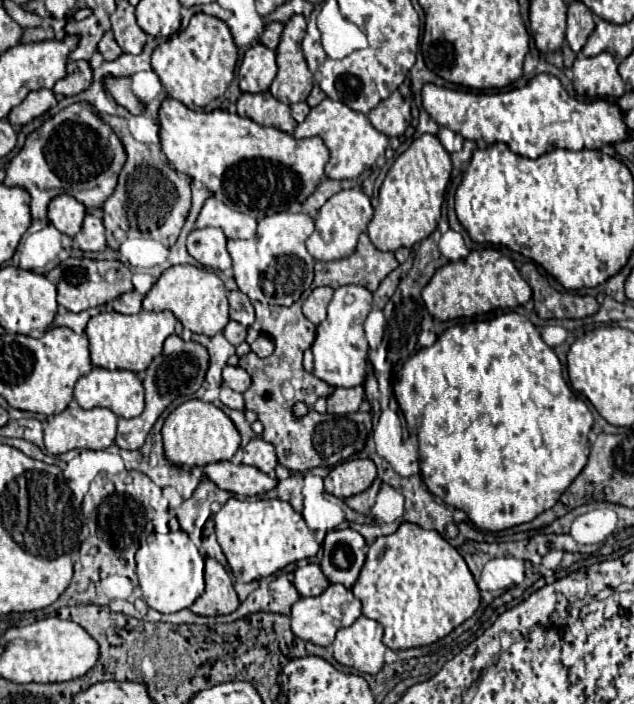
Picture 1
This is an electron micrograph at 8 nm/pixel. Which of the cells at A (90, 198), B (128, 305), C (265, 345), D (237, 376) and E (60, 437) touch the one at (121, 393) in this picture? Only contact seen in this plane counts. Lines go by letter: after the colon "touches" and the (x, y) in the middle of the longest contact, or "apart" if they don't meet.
A: apart
B: apart
C: apart
D: apart
E: touches (96, 406)

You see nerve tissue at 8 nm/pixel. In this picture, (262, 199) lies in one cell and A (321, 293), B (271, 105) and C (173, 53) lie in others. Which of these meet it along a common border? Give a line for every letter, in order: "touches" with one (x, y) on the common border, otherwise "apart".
A: apart
B: touches (261, 124)
C: touches (180, 101)

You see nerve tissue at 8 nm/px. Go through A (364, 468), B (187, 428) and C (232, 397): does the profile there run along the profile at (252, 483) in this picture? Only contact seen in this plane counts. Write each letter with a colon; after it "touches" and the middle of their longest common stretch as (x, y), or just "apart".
A: apart
B: touches (216, 461)
C: apart

